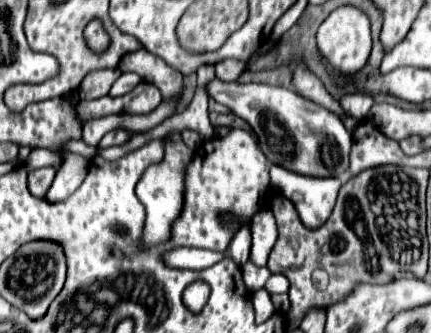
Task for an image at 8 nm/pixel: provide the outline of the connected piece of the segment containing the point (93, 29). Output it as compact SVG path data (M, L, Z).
M93 20L93 22L89 22L89 26L85 28L87 32L87 36L85 36L85 40L87 40L87 44L93 48L93 50L97 50L97 52L101 52L101 50L105 50L107 48L107 32L103 30L103 26L101 26L101 22L97 22L97 20Z

